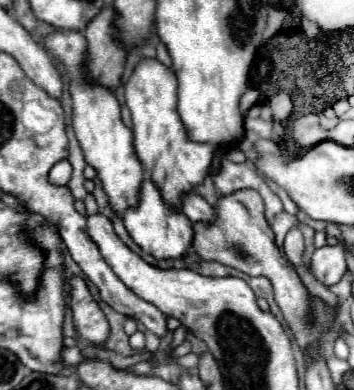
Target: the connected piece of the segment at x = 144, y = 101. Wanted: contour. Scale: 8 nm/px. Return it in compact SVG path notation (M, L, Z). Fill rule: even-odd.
M144 58L136 64L132 76L124 84L124 98L132 112L136 154L144 164L144 170L150 172L152 180L158 184L164 200L178 208L180 196L194 190L194 186L208 174L214 146L188 138L188 130L176 110L176 86L176 74L170 68L156 58Z

